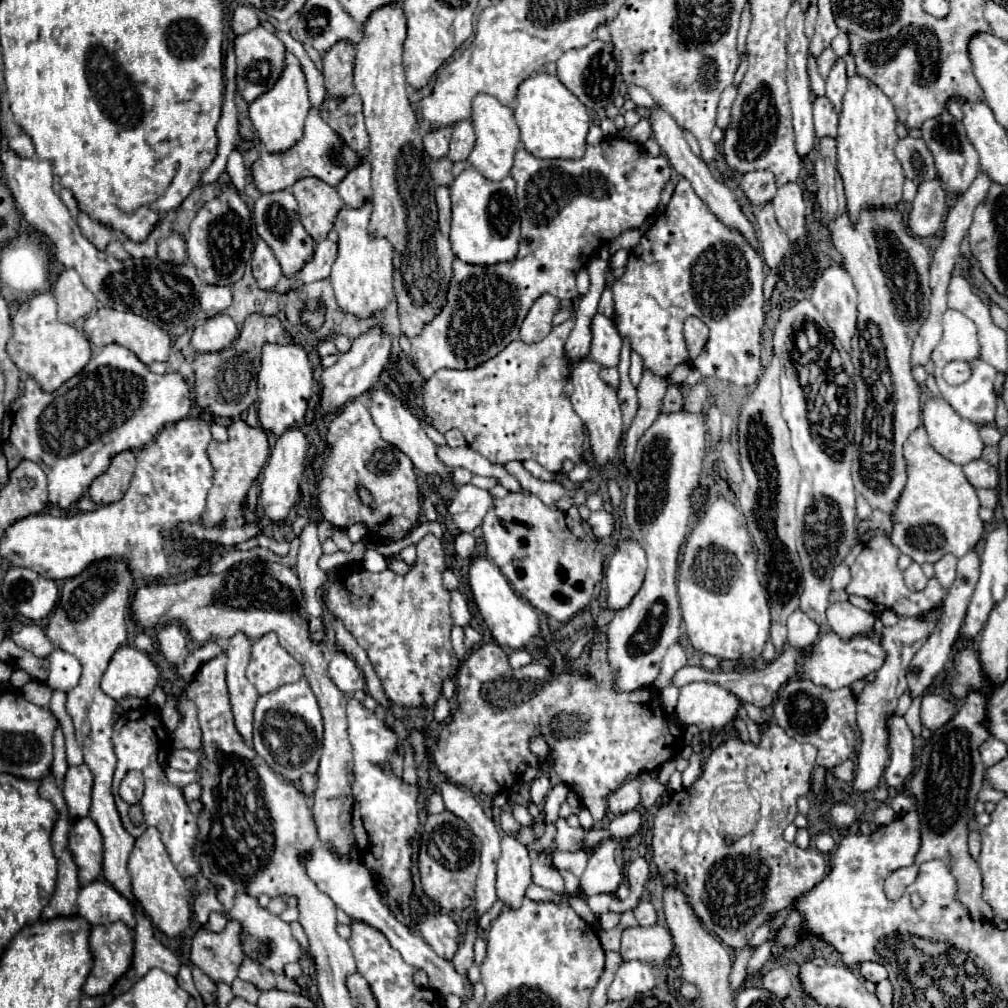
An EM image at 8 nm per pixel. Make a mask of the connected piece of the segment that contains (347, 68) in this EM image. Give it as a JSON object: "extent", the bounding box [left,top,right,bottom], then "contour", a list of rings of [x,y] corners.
{"extent":[323,40,355,96],"contour":[[[339,40],[331,50],[323,56],[323,78],[329,94],[349,96],[355,92],[353,88],[353,60],[355,46],[349,40]]]}

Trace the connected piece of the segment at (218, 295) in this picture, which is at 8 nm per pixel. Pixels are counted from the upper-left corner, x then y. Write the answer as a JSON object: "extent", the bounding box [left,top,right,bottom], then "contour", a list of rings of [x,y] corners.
{"extent":[201,284,233,318],"contour":[[[209,284],[203,288],[203,294],[201,294],[201,312],[203,316],[211,318],[215,314],[221,314],[223,310],[227,310],[233,302],[233,296],[231,296],[231,290],[229,286],[217,286],[217,284]]]}

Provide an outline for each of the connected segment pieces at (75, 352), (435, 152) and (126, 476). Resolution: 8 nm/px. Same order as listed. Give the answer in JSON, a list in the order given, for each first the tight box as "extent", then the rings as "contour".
[{"extent":[7,292,91,392],"contour":[[[51,292],[35,294],[19,306],[13,318],[13,336],[7,344],[7,352],[17,368],[35,378],[45,392],[53,392],[71,376],[81,372],[91,358],[87,336],[73,324],[65,324],[59,320],[55,296]]]},{"extent":[423,128,451,160],"contour":[[[441,128],[437,132],[427,132],[425,134],[423,146],[425,146],[425,152],[429,154],[431,160],[439,160],[439,158],[447,156],[449,138],[451,138],[451,128]]]},{"extent":[89,450,135,504],"contour":[[[125,450],[111,458],[109,468],[89,486],[89,496],[97,504],[111,504],[125,496],[135,470],[135,452]]]}]

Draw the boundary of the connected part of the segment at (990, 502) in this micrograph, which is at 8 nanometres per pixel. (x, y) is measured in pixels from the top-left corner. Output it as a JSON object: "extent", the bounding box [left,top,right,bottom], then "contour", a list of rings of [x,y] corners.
{"extent":[977,490,999,510],"contour":[[[977,490],[977,496],[979,496],[979,500],[981,500],[981,506],[995,510],[995,506],[997,506],[997,502],[999,502],[997,490]]]}

